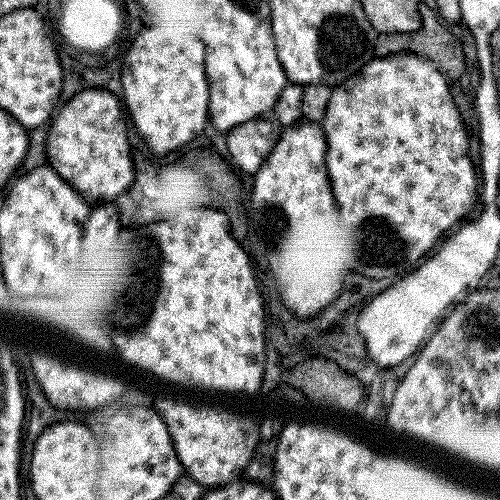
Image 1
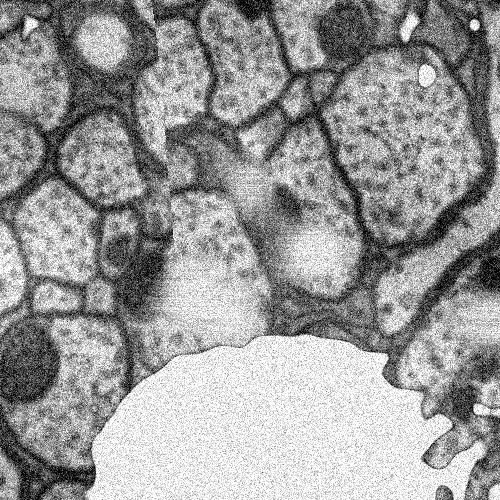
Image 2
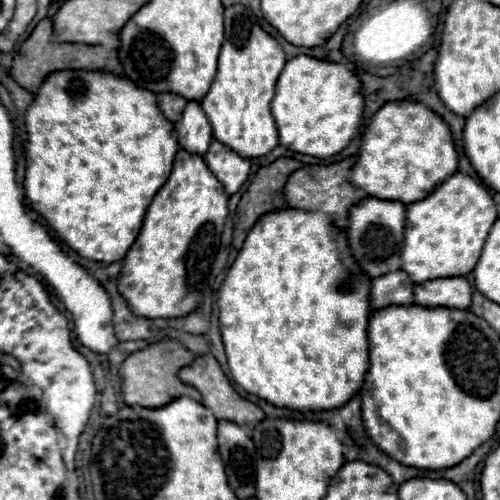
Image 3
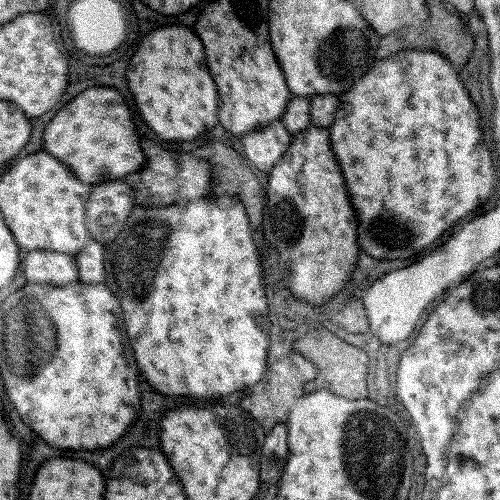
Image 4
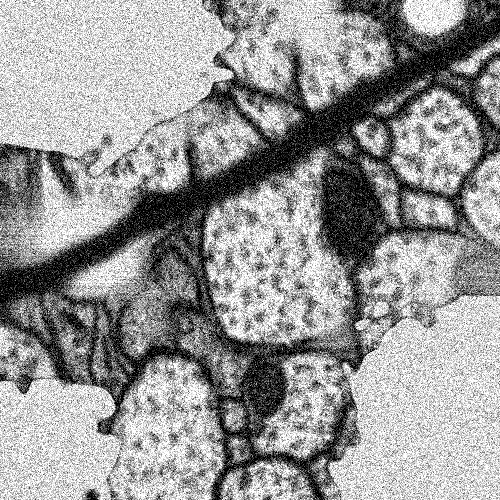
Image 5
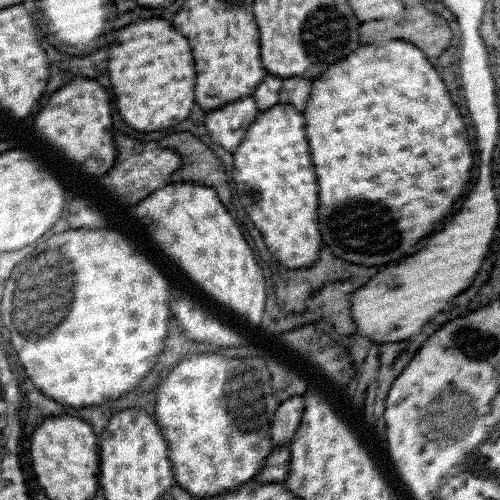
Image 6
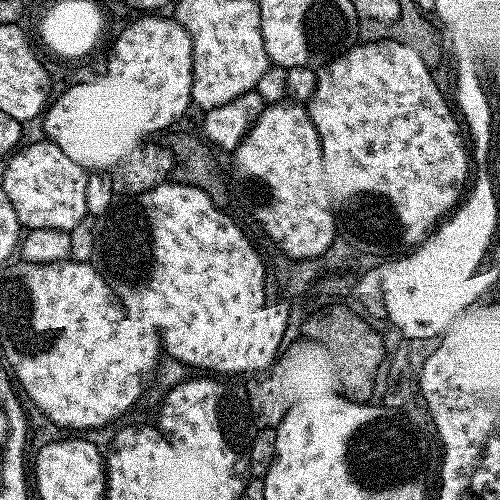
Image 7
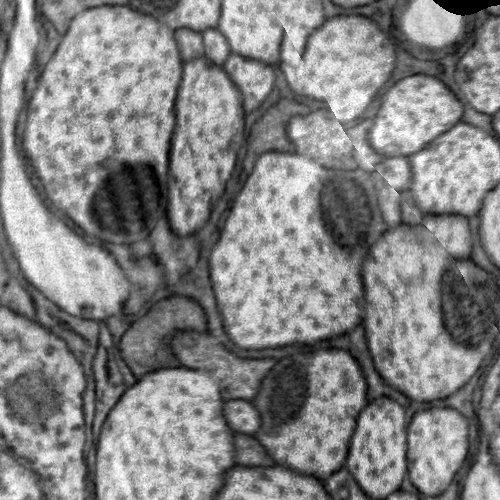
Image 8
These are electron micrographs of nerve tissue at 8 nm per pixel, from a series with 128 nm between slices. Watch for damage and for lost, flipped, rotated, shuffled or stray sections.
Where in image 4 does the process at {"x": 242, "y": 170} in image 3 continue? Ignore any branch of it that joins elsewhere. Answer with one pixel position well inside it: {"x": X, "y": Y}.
{"x": 265, "y": 146}

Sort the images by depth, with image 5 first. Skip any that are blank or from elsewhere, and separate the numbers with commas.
5, 8, 6, 7, 1, 4, 2, 3

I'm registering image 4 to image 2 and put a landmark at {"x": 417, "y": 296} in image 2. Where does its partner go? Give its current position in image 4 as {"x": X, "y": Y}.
{"x": 412, "y": 309}

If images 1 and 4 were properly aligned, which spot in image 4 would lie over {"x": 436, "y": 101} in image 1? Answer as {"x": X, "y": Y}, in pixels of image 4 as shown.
{"x": 445, "y": 81}

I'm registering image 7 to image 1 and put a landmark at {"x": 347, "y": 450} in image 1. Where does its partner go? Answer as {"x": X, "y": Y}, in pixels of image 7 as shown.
{"x": 334, "y": 499}

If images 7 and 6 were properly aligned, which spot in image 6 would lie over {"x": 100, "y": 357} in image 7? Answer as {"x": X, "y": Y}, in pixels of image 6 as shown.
{"x": 107, "y": 341}

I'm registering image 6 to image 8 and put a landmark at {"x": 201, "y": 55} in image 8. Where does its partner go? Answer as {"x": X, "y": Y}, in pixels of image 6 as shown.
{"x": 280, "y": 95}

